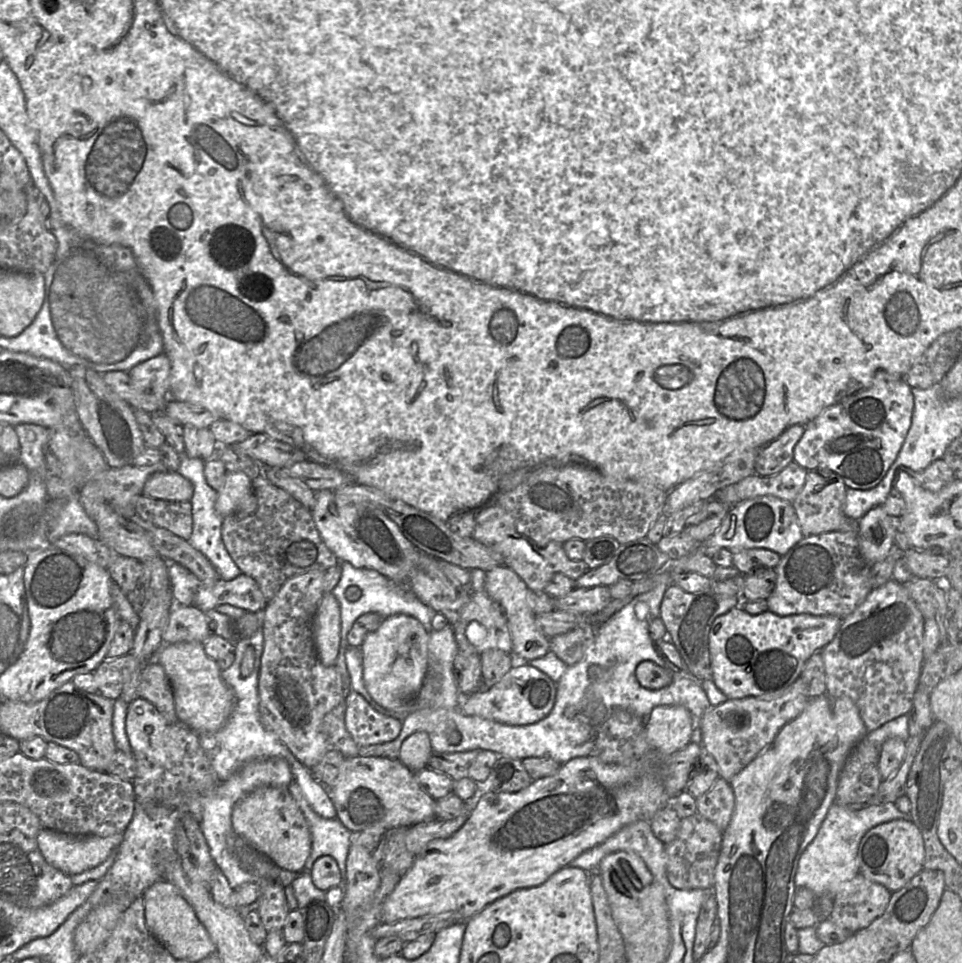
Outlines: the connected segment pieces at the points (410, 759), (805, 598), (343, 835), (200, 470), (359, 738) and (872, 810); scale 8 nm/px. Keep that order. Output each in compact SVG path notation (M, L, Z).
M417 731L402 742L399 760L412 771L419 771L428 767L432 753L429 735L424 731Z
M830 531L803 537L793 546L774 568L777 579L773 592L766 599L768 610L780 615L811 614L817 616L835 615L844 619L851 614L873 590L870 583L870 568L859 550L858 533Z
M294 780L288 786L288 790L302 811L311 834L311 852L302 871L311 873L318 858L331 856L338 864L343 885L346 878L346 863L352 842L352 833L338 818L327 819L314 812Z
M179 454L179 456L180 465L177 472L187 478L193 485L193 495L190 499L192 506L192 534L188 542L210 561L221 579L232 580L241 573L241 570L223 543L221 533L223 517L216 511L217 491L210 487L206 481L204 475L204 460L190 458L185 454Z
M347 691L344 702L345 726L358 746L390 742L399 735L402 720L376 711L358 692Z
M834 802L830 806L816 836L800 856L795 875L796 888L804 887L811 890L816 899L823 898L823 896L832 896L833 901L834 896L840 889L840 886L843 883L853 879L859 873L857 854L858 847L863 836L871 828L881 823L896 819L912 820L910 813L901 812L896 807L895 803L892 802L884 804L863 805L863 808L856 810L851 809L848 805L840 805Z

